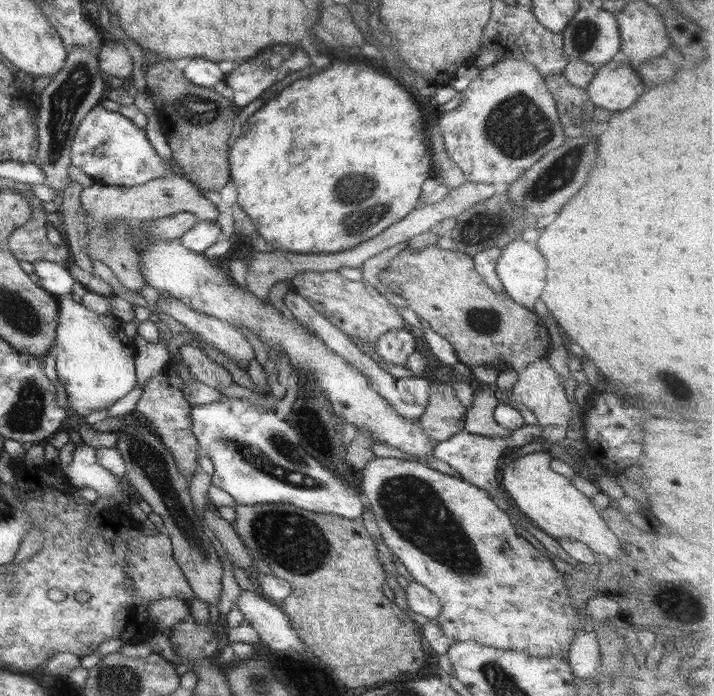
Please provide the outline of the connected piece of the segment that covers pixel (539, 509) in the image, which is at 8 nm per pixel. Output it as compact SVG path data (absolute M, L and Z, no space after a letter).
M536 451L512 461L502 470L503 488L520 513L532 524L556 540L580 540L594 552L604 554L610 560L624 555L619 539L601 518L595 506L584 493L578 491L571 480L550 469L552 454L549 451Z

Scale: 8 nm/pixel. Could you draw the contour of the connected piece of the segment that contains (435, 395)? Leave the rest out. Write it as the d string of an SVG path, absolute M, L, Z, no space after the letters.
M445 382L429 390L428 404L418 421L432 440L442 442L465 430L466 411Z

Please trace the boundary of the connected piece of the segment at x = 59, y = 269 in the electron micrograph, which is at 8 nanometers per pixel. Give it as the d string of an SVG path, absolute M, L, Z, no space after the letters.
M49 260L33 262L34 274L39 278L39 285L52 296L71 295L75 279L70 275L66 264Z

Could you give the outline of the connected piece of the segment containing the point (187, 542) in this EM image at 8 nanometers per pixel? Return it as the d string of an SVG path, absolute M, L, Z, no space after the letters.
M138 418L138 421L120 427L116 433L115 448L125 460L128 482L140 494L142 501L148 502L152 511L162 518L163 532L170 538L180 571L198 599L218 606L221 599L223 566L213 542L204 534L201 521L194 512L189 494L190 478L180 476L172 453L142 419Z

